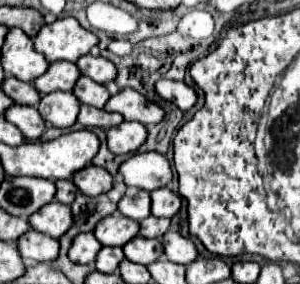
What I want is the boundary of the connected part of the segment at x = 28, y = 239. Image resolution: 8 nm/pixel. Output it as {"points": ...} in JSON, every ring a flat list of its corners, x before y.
{"points":[[27,231,17,239,17,249,23,259,53,261,59,253,59,241,37,231]]}

